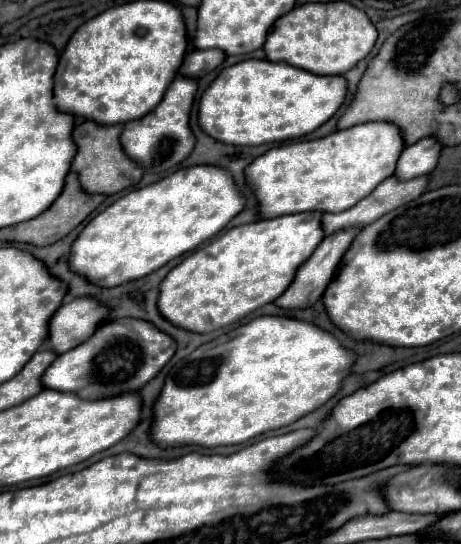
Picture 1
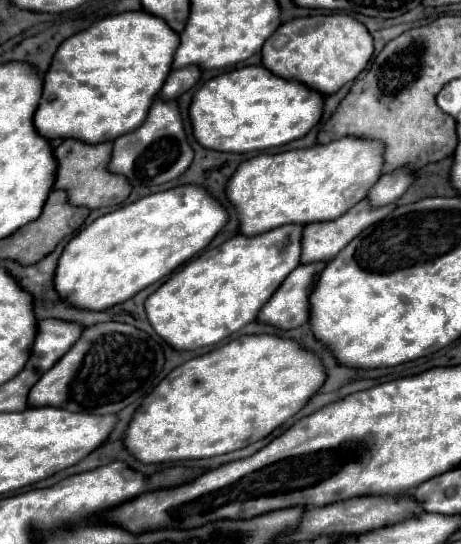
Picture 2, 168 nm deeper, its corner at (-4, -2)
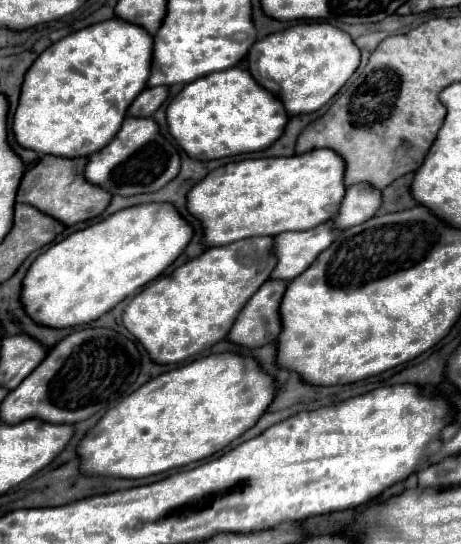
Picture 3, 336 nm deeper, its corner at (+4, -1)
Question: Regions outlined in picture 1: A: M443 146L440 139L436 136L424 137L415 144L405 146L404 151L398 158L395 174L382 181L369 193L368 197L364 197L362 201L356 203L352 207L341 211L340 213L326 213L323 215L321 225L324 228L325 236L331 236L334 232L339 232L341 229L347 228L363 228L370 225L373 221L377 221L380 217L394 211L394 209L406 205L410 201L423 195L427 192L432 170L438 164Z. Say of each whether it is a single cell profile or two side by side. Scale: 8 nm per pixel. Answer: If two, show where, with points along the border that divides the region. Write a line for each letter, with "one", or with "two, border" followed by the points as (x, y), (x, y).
A: two, border (394, 174), (400, 179), (428, 174)

